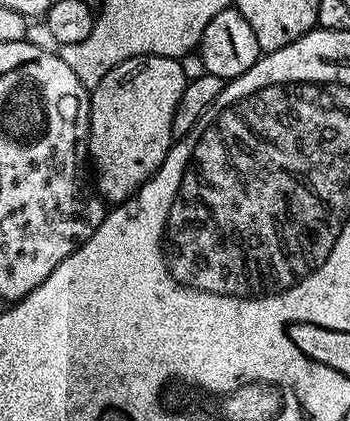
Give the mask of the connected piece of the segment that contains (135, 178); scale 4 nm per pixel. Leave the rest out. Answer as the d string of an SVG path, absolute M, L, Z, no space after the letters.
M132 57L119 63L92 90L87 105L87 153L93 156L97 172L96 192L106 202L120 203L132 197L160 169L174 142L172 117L185 86L178 58Z

